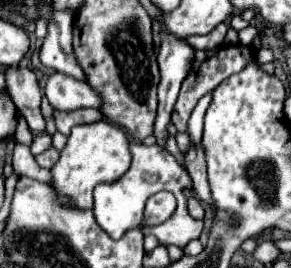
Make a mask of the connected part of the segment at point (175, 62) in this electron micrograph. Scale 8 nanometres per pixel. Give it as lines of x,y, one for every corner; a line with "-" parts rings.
162,41
158,53
160,85
158,85
158,117
154,125
154,137
164,147
168,121
180,91
184,77
190,73
194,61
194,49
184,41

